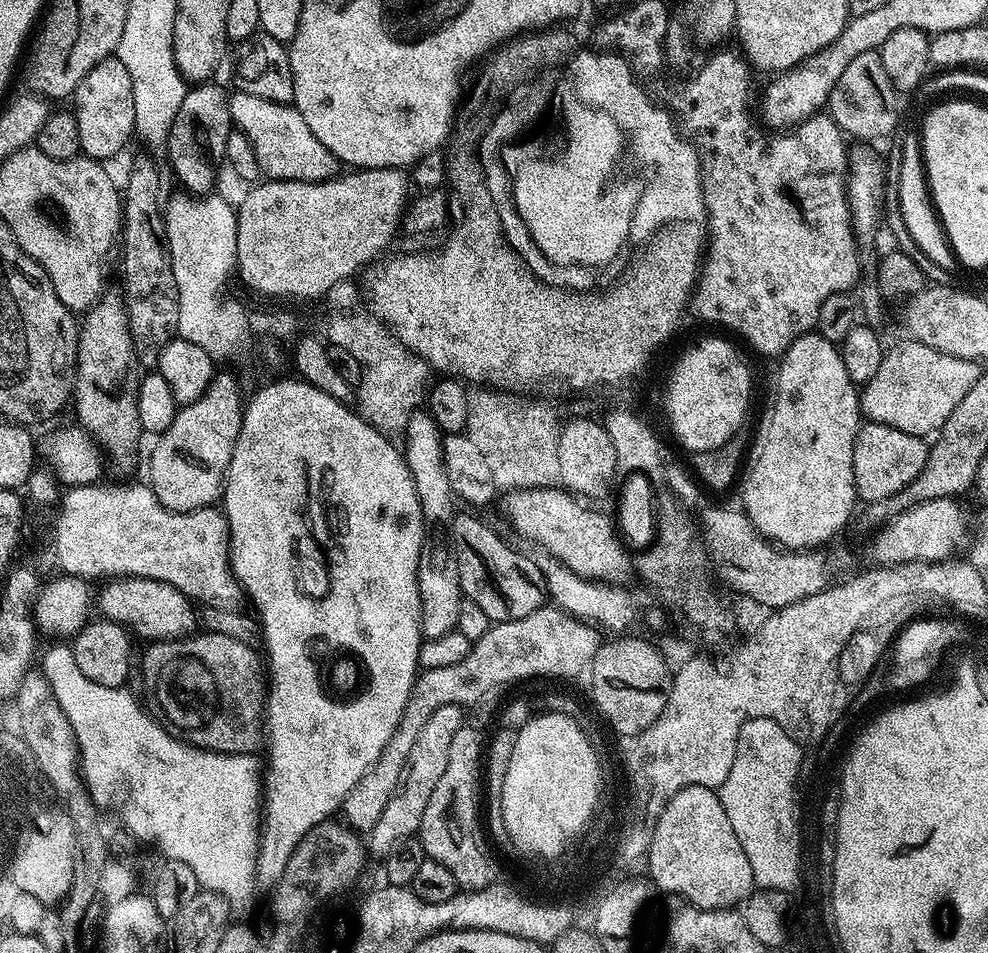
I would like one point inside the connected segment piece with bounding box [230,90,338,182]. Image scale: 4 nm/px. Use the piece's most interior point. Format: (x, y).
(277, 133)

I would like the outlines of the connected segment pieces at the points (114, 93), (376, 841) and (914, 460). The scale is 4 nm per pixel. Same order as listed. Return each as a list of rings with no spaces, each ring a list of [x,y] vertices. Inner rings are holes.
[[[119,58],[98,62],[77,86],[75,100],[77,108],[74,108],[74,115],[78,122],[81,153],[89,160],[108,162],[108,159],[118,155],[127,146],[128,139],[134,136],[136,119],[130,70],[122,66]]]
[[[459,704],[442,706],[434,710],[434,714],[426,718],[426,722],[422,722],[418,736],[414,738],[410,746],[410,754],[404,767],[404,775],[400,778],[400,784],[396,787],[390,802],[386,802],[382,814],[378,814],[378,820],[374,822],[372,829],[366,834],[366,852],[371,859],[373,856],[376,862],[383,862],[386,854],[390,854],[391,848],[397,842],[402,842],[402,838],[416,836],[419,833],[422,814],[426,814],[426,802],[430,802],[430,794],[446,766],[450,738],[454,738],[454,734],[461,726],[462,708]]]
[[[861,423],[854,442],[854,486],[861,501],[876,504],[898,494],[922,470],[929,445],[919,436],[911,436],[892,425]]]

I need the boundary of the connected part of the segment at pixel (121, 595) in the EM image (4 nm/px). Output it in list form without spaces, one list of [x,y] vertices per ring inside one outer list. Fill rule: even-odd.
[[[141,576],[112,578],[105,584],[108,585],[100,592],[99,615],[116,624],[123,624],[135,635],[137,632],[144,642],[178,640],[197,631],[198,612],[195,612],[197,609],[193,601],[174,586]]]

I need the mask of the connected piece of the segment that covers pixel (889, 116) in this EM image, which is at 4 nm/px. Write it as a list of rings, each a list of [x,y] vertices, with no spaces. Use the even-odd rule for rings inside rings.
[[[879,51],[863,52],[846,66],[842,78],[838,78],[828,96],[826,108],[841,132],[849,137],[857,136],[855,139],[860,142],[872,142],[875,136],[884,136],[895,130],[900,120],[900,100],[901,93],[897,92],[894,82],[890,82]]]

